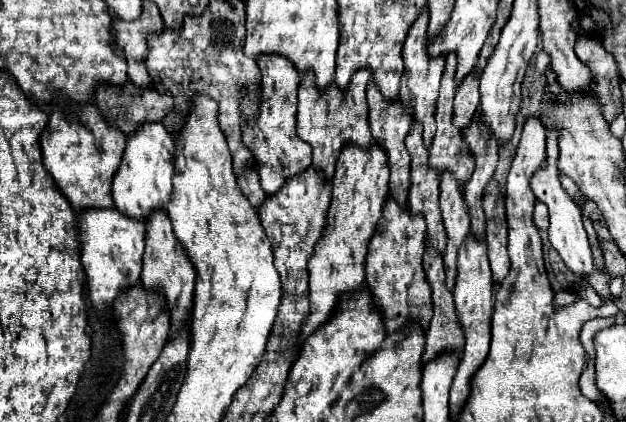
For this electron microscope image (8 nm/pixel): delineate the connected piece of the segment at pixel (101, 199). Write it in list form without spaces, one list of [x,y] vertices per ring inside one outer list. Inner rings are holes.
[[[86,106],[82,118],[86,118],[86,126],[78,126],[76,122],[70,122],[70,118],[62,118],[62,114],[52,110],[50,122],[40,138],[44,166],[76,210],[114,208],[112,180],[126,150],[126,136],[120,130],[110,128],[98,114],[96,106]]]

